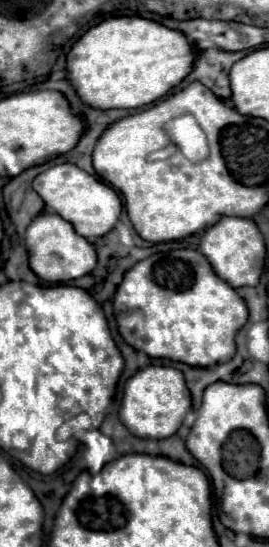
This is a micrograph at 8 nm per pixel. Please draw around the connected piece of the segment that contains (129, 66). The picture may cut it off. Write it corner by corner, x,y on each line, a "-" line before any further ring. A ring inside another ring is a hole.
119,16
107,18
101,24
89,28
69,50
67,54
67,80
75,88
77,96
83,104
97,108
97,110
111,110
111,108
139,108
147,106
161,96
165,96
173,86
177,86
193,66
193,48
187,44
185,34
177,30
169,30
153,20
139,18
139,16

